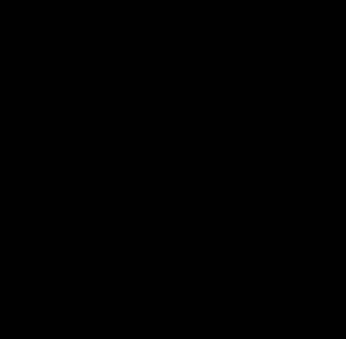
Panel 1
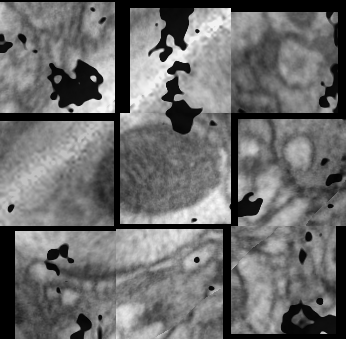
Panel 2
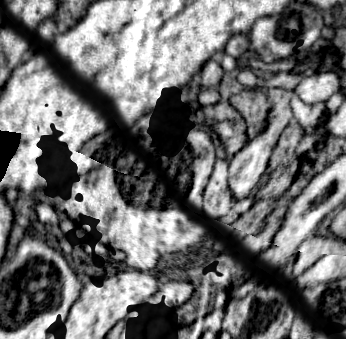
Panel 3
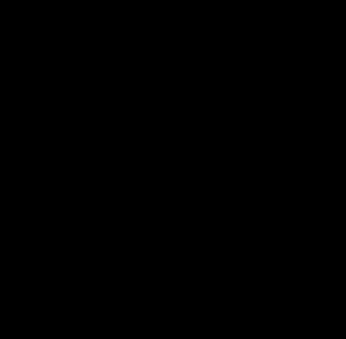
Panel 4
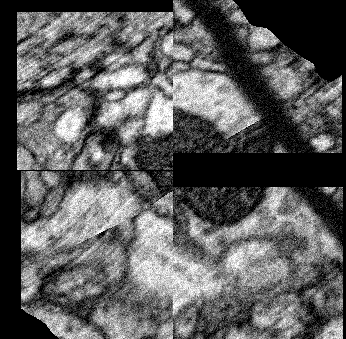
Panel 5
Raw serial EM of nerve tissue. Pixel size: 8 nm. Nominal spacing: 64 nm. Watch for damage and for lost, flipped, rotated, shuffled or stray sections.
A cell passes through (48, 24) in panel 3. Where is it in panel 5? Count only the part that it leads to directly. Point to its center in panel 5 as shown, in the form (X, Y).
(183, 325)

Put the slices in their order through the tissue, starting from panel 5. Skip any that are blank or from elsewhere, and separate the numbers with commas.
5, 2, 3

